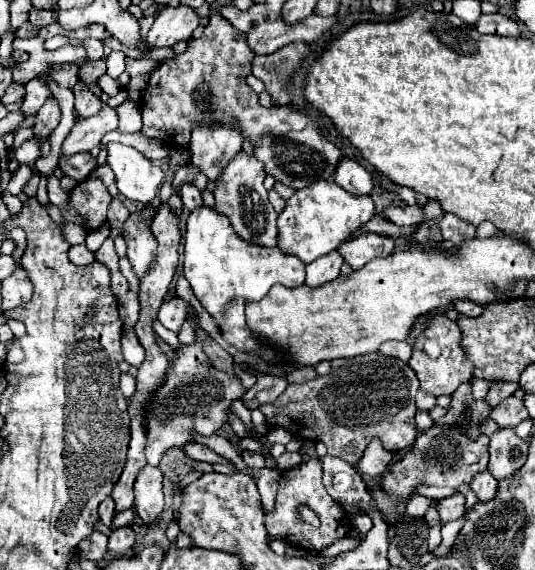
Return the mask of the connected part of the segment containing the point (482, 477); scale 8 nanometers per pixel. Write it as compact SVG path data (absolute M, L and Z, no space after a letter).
M479 472L471 482L471 490L479 502L489 502L497 494L497 480L489 472Z

